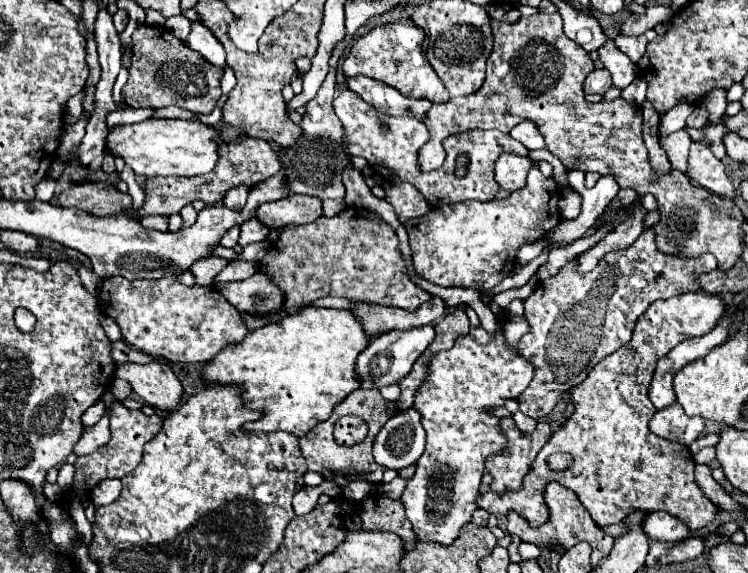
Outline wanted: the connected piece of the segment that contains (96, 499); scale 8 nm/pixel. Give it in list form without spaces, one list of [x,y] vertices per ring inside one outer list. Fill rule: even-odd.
[[[104,480],[98,486],[94,486],[94,490],[90,492],[90,498],[96,506],[100,504],[110,504],[120,496],[122,490],[122,482],[120,480]]]

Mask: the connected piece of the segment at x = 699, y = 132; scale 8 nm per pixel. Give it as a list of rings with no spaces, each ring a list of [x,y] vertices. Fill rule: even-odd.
[[[706,124],[702,128],[692,128],[688,130],[688,134],[692,136],[692,140],[698,140],[698,142],[708,142],[710,144],[710,150],[722,160],[726,158],[726,148],[724,148],[724,142],[722,142],[722,136],[728,132],[728,128],[724,128],[722,124]]]

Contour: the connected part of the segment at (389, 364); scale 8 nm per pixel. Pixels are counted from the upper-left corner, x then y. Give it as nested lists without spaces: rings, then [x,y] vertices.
[[[420,326],[416,330],[410,332],[402,332],[402,330],[392,330],[392,334],[380,334],[380,338],[376,338],[376,342],[370,342],[366,350],[360,352],[358,360],[356,360],[356,374],[360,376],[360,388],[372,390],[372,388],[384,388],[390,384],[398,384],[402,378],[406,378],[412,372],[414,362],[418,360],[418,356],[428,348],[428,344],[434,338],[434,326]]]

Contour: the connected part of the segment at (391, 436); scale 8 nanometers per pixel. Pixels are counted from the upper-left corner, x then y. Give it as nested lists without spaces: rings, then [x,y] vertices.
[[[402,410],[396,416],[392,416],[392,420],[388,420],[384,424],[384,428],[380,430],[380,434],[376,436],[374,442],[374,458],[380,466],[384,468],[394,468],[394,470],[402,470],[410,464],[414,464],[422,452],[424,452],[424,444],[426,444],[426,430],[422,428],[422,416],[418,410]]]

